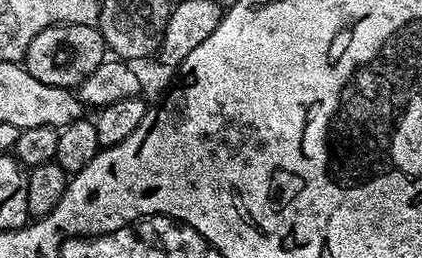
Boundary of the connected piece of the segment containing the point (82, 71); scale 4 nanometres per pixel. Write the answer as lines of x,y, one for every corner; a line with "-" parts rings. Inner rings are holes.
55,23
52,27
41,29
41,33
37,33
33,41
29,41
21,63
28,73
37,77
37,81
45,81
45,85
71,89
82,83
106,57
106,39
98,26

